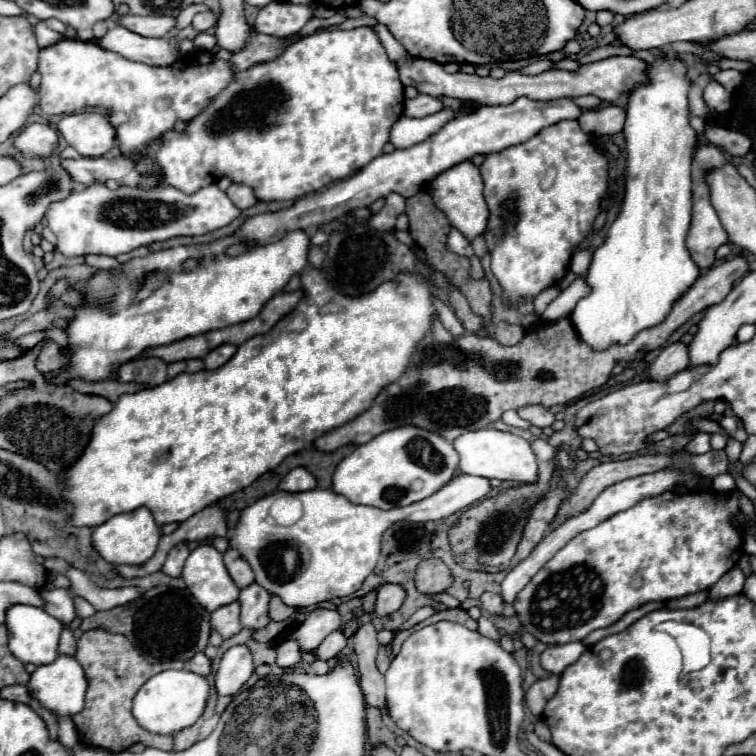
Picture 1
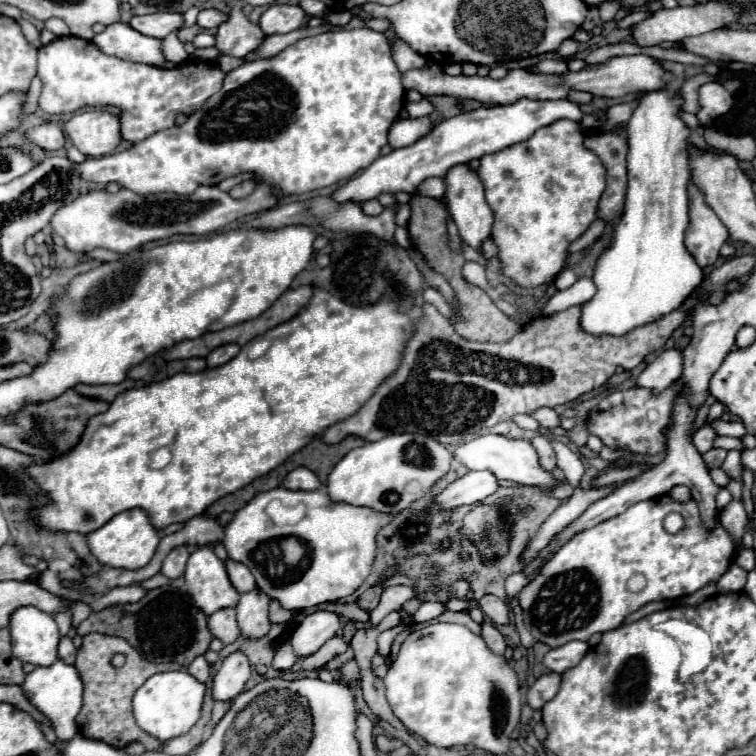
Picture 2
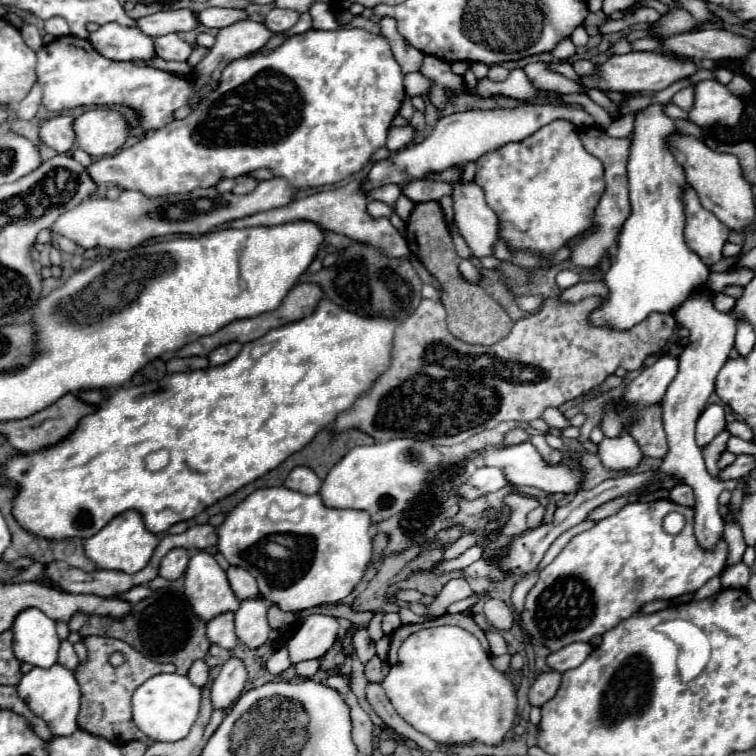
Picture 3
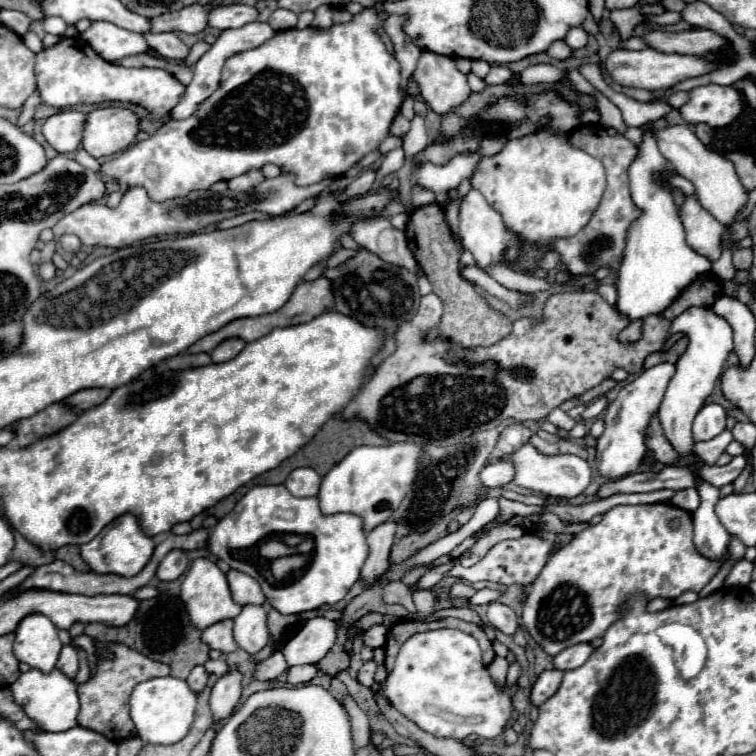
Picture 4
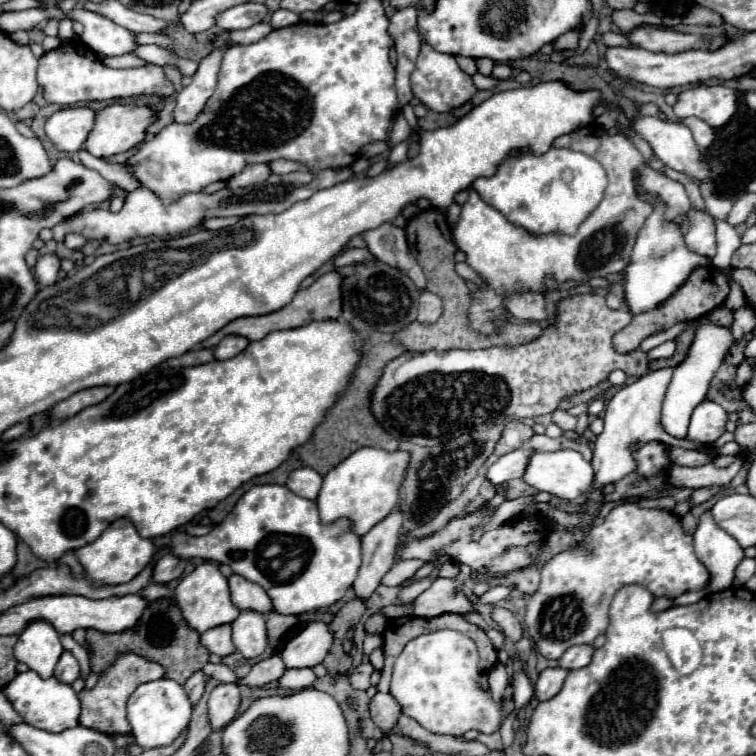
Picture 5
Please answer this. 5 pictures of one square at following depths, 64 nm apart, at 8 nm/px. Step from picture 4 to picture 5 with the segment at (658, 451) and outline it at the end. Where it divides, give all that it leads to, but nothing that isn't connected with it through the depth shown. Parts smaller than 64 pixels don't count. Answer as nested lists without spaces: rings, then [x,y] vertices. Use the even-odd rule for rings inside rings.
[[[668,446],[668,456],[674,464],[682,464],[682,466],[706,466],[706,462],[712,462],[712,458],[706,452],[684,450],[676,446]]]

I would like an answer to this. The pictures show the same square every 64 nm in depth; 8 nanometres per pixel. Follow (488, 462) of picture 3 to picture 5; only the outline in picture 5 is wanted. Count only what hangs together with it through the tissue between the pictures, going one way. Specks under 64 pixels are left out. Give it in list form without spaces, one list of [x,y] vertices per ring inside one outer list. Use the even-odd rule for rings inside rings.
[[[558,450],[558,452],[550,452],[550,454],[536,452],[532,456],[532,460],[528,462],[528,468],[522,478],[530,486],[534,486],[538,492],[550,492],[550,494],[570,502],[590,490],[592,480],[594,480],[594,470],[592,470],[592,464],[586,462],[582,458],[582,454],[576,450]]]

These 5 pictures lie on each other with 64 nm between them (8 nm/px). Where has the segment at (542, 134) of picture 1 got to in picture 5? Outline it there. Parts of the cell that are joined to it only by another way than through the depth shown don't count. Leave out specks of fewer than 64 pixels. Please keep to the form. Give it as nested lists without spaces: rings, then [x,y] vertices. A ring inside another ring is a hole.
[[[550,148],[544,156],[522,154],[522,156],[514,156],[506,160],[492,178],[478,178],[472,184],[472,188],[482,196],[486,204],[506,214],[512,222],[518,222],[518,224],[526,222],[528,218],[526,212],[530,212],[528,226],[534,226],[534,234],[548,234],[548,232],[574,234],[580,222],[600,204],[604,188],[606,188],[606,172],[600,166],[600,162],[596,162],[594,158],[582,152],[574,152],[568,148]]]

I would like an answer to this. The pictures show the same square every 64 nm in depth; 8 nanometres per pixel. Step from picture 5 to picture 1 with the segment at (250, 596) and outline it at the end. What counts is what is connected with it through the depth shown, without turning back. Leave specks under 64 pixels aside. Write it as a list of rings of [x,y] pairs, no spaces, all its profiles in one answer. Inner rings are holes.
[[[228,548],[228,552],[224,554],[224,564],[226,564],[230,578],[234,580],[234,584],[238,588],[246,588],[254,582],[254,572],[252,572],[250,564],[246,560],[242,560],[234,548]]]

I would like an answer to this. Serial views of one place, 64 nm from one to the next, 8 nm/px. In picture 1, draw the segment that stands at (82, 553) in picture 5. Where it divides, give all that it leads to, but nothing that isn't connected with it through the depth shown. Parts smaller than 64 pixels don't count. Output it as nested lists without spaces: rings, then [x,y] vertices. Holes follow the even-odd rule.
[[[138,508],[134,512],[116,514],[106,524],[96,526],[96,530],[92,532],[92,546],[106,562],[110,562],[114,566],[120,566],[120,564],[142,566],[144,562],[148,562],[152,558],[160,536],[162,536],[160,526],[154,522],[150,510]]]

